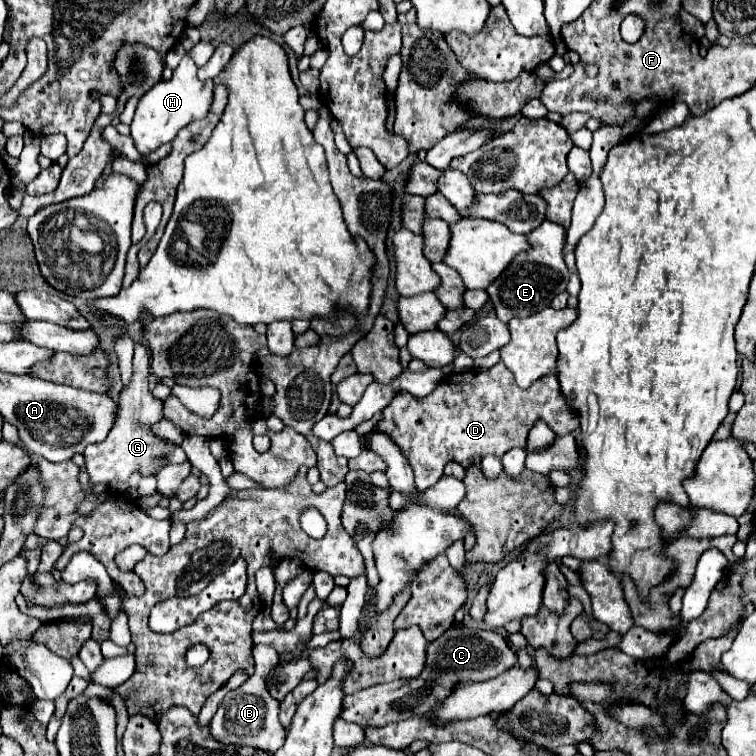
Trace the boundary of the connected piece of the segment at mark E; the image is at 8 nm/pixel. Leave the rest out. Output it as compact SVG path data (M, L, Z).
M546 220L540 228L528 234L528 242L532 244L530 252L518 254L512 264L504 270L500 278L496 278L488 286L490 300L494 304L496 316L508 324L512 318L528 318L550 306L552 298L566 290L568 284L568 266L564 264L564 244L566 244L566 228L560 224L552 224Z

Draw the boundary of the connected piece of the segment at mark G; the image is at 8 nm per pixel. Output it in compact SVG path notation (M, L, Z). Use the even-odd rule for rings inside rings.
M136 344L134 348L134 374L130 378L130 384L122 388L118 402L116 402L116 424L112 426L110 434L100 444L90 444L84 450L86 460L86 472L90 476L88 490L92 490L98 484L112 484L112 482L126 482L136 470L142 476L156 476L160 468L168 464L180 464L186 460L184 450L180 450L176 444L156 436L152 432L152 424L160 422L164 418L164 402L156 396L152 396L152 390L148 386L150 376L150 352L146 344Z

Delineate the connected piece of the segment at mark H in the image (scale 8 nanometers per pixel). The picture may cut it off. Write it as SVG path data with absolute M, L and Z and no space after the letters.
M184 56L174 70L174 76L168 82L158 82L152 90L148 90L136 108L134 120L132 120L132 138L136 142L136 148L140 154L148 154L156 150L164 142L172 142L172 138L188 126L194 120L200 120L208 114L212 106L212 94L214 94L214 82L200 82L198 76L198 66L190 60L190 56Z

